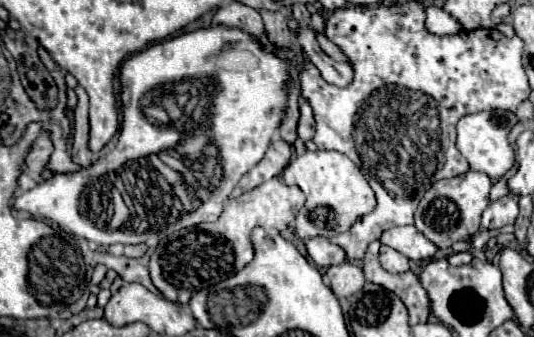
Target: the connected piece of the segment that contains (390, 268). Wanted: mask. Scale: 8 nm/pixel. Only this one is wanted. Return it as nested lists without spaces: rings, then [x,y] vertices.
[[[381,246],[381,266],[391,274],[399,274],[399,272],[409,270],[409,260],[403,254],[399,254],[397,250],[393,250],[389,246]]]

